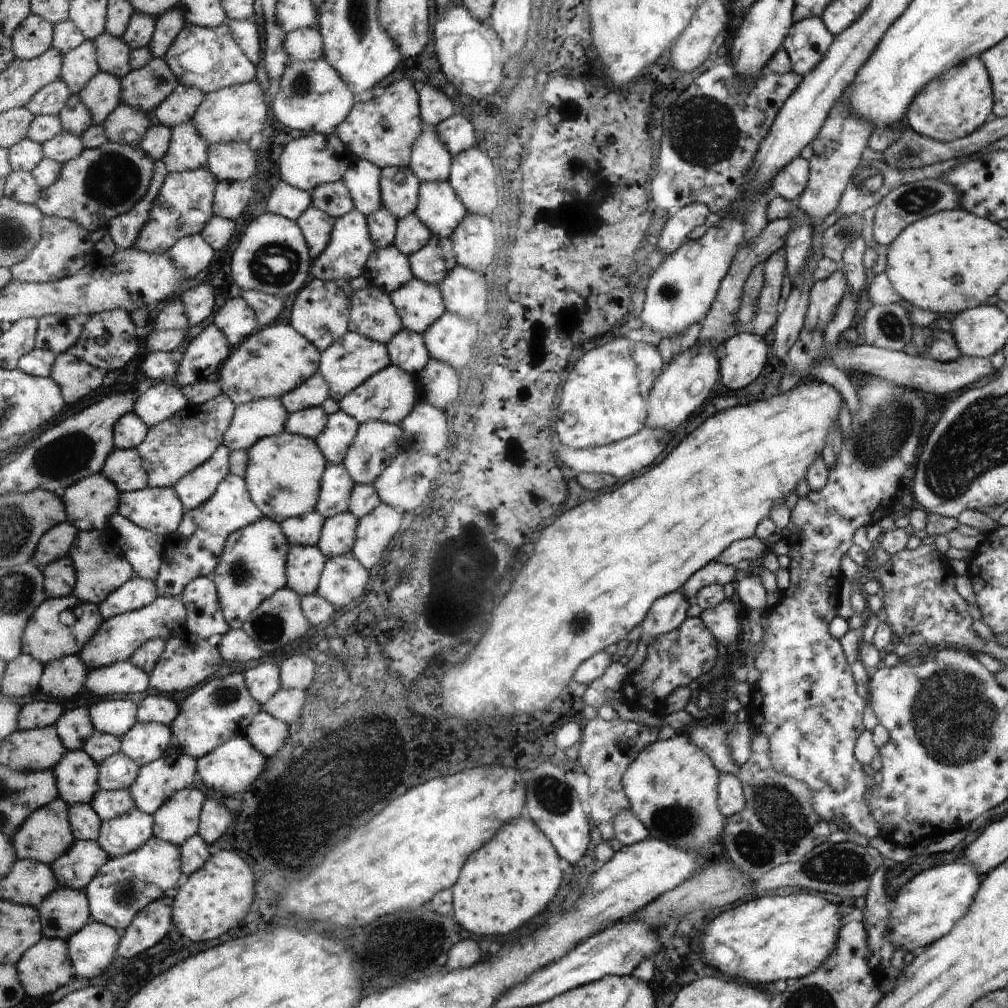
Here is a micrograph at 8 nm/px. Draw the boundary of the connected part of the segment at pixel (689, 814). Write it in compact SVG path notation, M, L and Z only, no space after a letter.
M683 735L667 740L658 739L637 754L635 762L622 775L621 783L627 799L631 801L630 810L646 827L650 837L677 849L694 849L698 852L710 850L720 844L725 827L723 814L718 812L719 806L716 806L716 798L719 798L716 788L719 788L720 774L710 759L695 741Z

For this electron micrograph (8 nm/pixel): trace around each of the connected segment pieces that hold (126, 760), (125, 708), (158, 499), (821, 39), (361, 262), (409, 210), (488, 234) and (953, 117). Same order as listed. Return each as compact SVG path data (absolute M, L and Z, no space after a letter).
M124 751L101 764L100 784L104 791L130 789L138 780L141 766Z
M104 699L90 708L96 728L124 738L139 723L139 703L128 699Z
M148 486L139 491L123 492L119 506L119 513L133 523L170 540L175 538L187 511L179 492L170 487Z
M808 17L791 27L784 48L791 60L792 71L807 75L827 54L835 42L833 34L820 17Z
M352 209L348 214L335 219L336 232L331 232L332 248L324 252L324 256L318 255L315 264L312 266L311 276L314 279L323 281L337 281L342 279L351 281L358 278L366 270L366 262L375 250L375 244L371 239L370 226L367 224L367 217L363 213Z
M384 167L382 169L381 183L383 207L394 214L397 222L415 212L419 202L419 187L421 183L410 167Z
M467 213L449 236L455 259L477 273L485 274L496 254L496 233L488 217Z
M971 56L966 62L954 66L934 82L927 84L912 102L906 118L911 128L922 136L935 141L950 142L962 139L978 130L992 112L992 89L987 65L979 56Z

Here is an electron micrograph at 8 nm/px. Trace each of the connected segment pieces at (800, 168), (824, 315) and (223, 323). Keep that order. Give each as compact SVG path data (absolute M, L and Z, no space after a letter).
M801 156L791 161L771 182L772 196L782 196L796 202L809 180L809 161Z
M839 267L826 280L816 281L809 292L809 305L803 326L812 330L819 328L822 332L832 321L832 311L837 308L846 290L846 279Z
M241 296L228 301L219 310L215 323L225 332L232 348L242 344L258 325L253 308Z

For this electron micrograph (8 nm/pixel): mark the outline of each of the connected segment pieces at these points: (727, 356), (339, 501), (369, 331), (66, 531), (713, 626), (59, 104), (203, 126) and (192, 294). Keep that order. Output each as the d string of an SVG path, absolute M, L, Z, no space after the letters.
M745 332L734 333L725 340L724 357L720 360L720 364L723 365L720 382L724 386L728 386L730 390L742 390L762 374L762 370L766 366L766 358L768 358L768 346L764 339L752 332Z
M328 464L320 483L315 510L324 518L350 510L351 492L355 485L355 481L343 464Z
M378 287L354 291L350 330L373 341L388 344L403 328L403 321L391 295Z
M70 522L56 525L41 540L34 558L42 568L66 558L75 546L80 529Z
M724 599L716 606L703 610L699 615L703 623L711 629L712 634L727 648L732 648L730 644L734 644L740 636L737 616L733 599Z
M63 78L44 87L34 99L28 103L28 108L38 115L59 115L70 102L72 95L71 86Z
M256 81L207 93L193 120L210 146L222 143L248 143L256 132L264 128L266 120L264 94Z
M202 283L187 291L182 300L185 302L192 327L206 322L216 308L216 288L212 284Z

